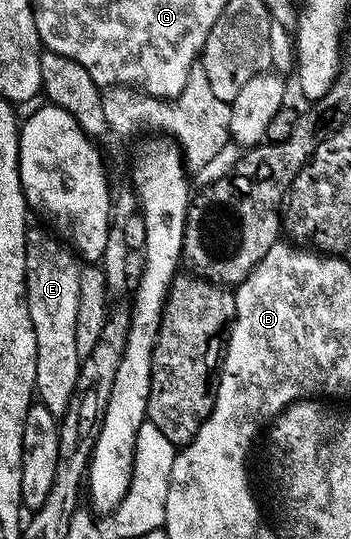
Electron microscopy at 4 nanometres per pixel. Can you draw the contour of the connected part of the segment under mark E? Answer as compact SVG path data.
M35 225L28 226L27 229L27 304L29 317L33 321L33 333L37 333L37 399L47 406L49 413L61 417L79 380L81 349L77 345L77 309L81 301L81 263L50 230L47 231L42 231Z

